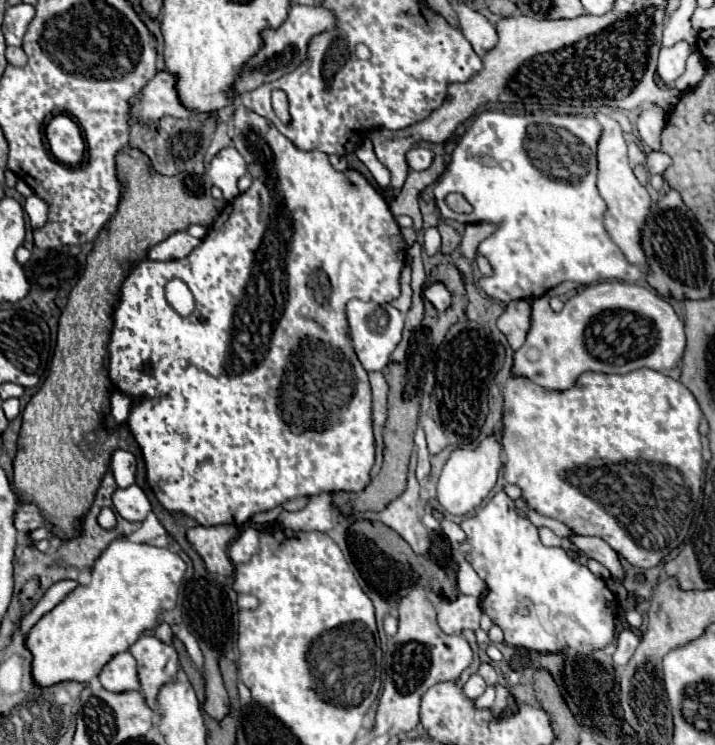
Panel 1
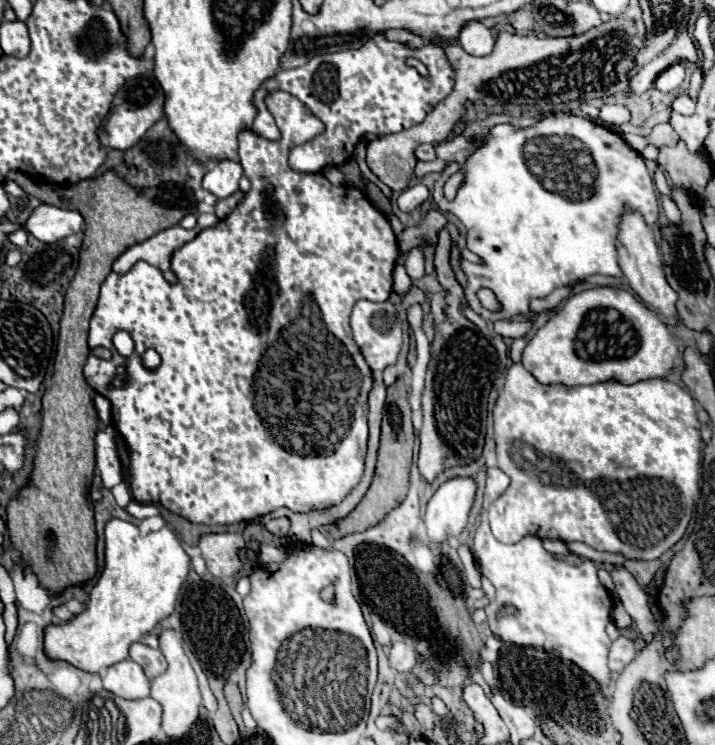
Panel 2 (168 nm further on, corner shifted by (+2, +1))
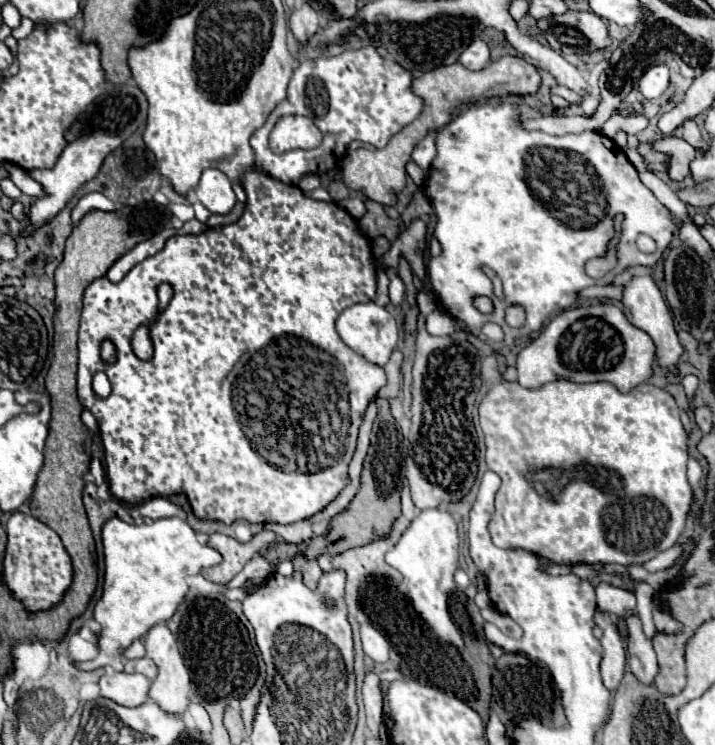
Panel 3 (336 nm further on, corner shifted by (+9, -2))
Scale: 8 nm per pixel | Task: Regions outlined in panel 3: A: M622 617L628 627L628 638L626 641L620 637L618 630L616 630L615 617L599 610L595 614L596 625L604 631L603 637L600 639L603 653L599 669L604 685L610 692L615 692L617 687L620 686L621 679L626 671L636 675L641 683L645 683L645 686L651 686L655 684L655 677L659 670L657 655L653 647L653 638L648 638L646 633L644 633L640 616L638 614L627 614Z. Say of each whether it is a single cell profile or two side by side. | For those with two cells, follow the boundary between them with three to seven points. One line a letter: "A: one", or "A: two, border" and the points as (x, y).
A: two, border (626, 641), (626, 656), (627, 670)

